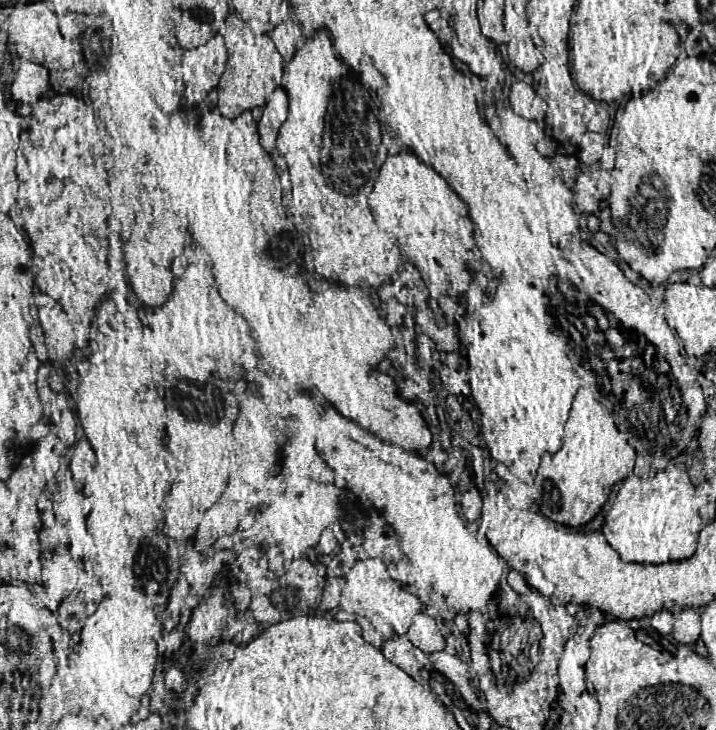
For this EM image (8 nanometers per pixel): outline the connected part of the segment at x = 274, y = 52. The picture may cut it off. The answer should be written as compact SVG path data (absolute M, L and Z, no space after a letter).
M234 11L228 15L226 25L220 29L220 35L226 41L228 47L228 63L226 71L218 79L216 93L216 111L224 117L236 117L242 111L248 111L252 107L260 107L266 99L266 93L272 91L282 81L282 57L278 49L274 47L272 39L264 35L252 35L240 15Z

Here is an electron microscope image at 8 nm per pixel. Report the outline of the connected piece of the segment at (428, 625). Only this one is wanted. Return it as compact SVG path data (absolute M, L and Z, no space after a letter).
M416 613L412 615L408 627L406 627L406 637L424 653L434 653L434 651L442 651L446 645L446 639L438 633L434 619L424 615L424 613Z

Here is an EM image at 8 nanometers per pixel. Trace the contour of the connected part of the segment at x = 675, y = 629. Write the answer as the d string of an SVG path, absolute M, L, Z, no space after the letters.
M682 611L682 615L674 619L670 637L678 645L692 645L700 637L700 617L692 611Z

